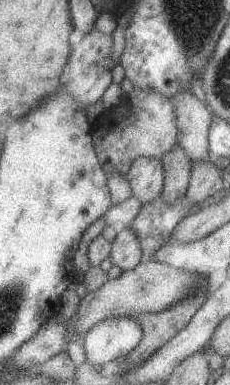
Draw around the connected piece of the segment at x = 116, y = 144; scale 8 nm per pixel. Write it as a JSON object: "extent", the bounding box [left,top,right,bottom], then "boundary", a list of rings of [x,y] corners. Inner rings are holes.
{"extent":[94,88,180,176],"boundary":[[[136,88],[131,94],[125,93],[122,104],[113,110],[105,110],[94,124],[95,144],[100,160],[108,176],[129,175],[135,160],[140,157],[159,158],[173,152],[180,145],[179,114],[174,100],[155,92]]]}

